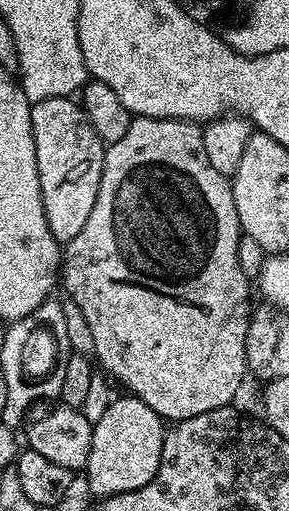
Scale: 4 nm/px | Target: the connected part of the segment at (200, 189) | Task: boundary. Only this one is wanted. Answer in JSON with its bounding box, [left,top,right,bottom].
[62,116,250,422]

